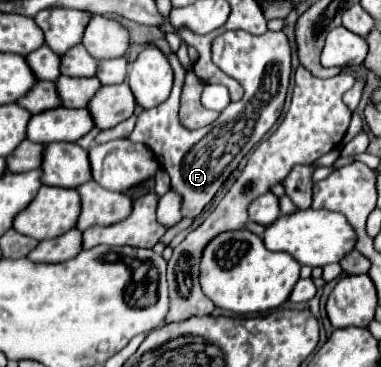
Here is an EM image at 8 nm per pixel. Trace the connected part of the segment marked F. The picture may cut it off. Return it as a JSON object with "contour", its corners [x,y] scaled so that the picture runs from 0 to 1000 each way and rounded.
{"contour":[[[591,84],[564,101],[554,150],[570,183],[638,232],[638,270],[585,297],[554,341],[522,357],[496,357],[470,330],[470,264],[491,199],[465,150],[444,150],[444,172],[459,193],[454,248],[423,286],[370,308],[349,362],[339,368],[349,390],[375,390],[407,417],[417,450],[449,482],[449,520],[475,531],[475,586],[496,597],[512,597],[533,575],[591,488],[622,460],[633,433],[727,335],[764,210],[764,134],[753,123],[753,101],[738,84],[701,84],[696,95]]]}

